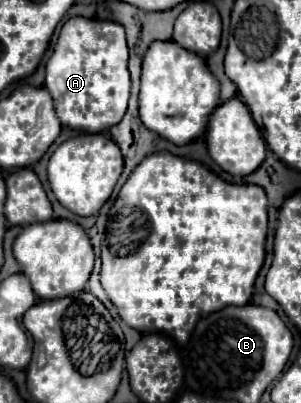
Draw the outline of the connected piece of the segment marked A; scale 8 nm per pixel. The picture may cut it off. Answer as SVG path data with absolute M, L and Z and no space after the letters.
M72 17L62 25L56 49L46 63L46 89L58 109L62 125L84 131L104 133L124 117L130 97L128 47L124 27L114 21Z

